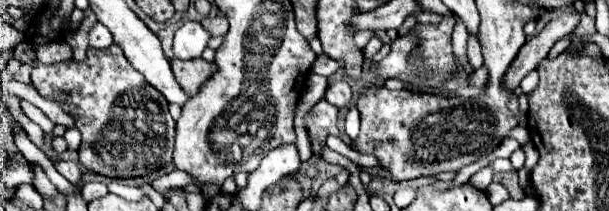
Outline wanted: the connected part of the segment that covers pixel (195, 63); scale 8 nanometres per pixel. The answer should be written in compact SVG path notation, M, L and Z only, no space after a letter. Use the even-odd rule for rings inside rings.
M201 57L191 59L191 61L173 59L171 69L173 69L173 75L175 75L177 83L181 85L181 89L193 97L193 95L197 95L197 87L201 87L201 83L205 83L205 79L213 73L213 63L207 63Z

